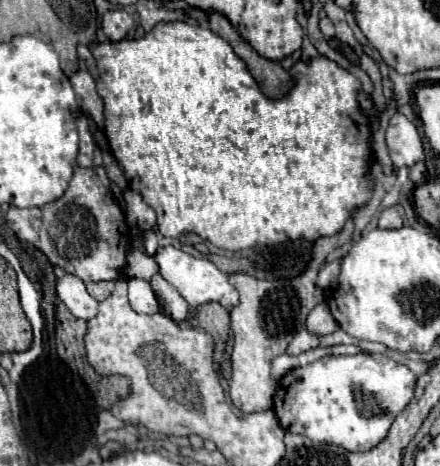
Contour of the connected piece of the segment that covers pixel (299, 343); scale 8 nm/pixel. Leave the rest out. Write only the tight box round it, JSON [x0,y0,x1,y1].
[288,327,322,355]

